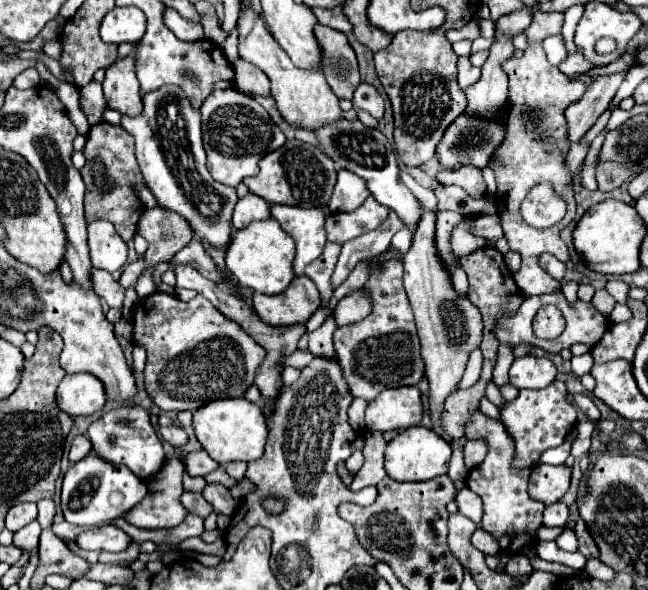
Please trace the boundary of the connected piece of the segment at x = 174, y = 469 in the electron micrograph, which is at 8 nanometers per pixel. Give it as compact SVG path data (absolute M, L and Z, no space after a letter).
M177 457L167 459L163 471L159 471L159 475L147 481L149 493L145 495L143 503L135 505L125 515L125 519L143 529L157 529L157 527L171 529L179 525L187 517L187 511L183 509L180 501L183 493L181 475L183 475L183 463Z

